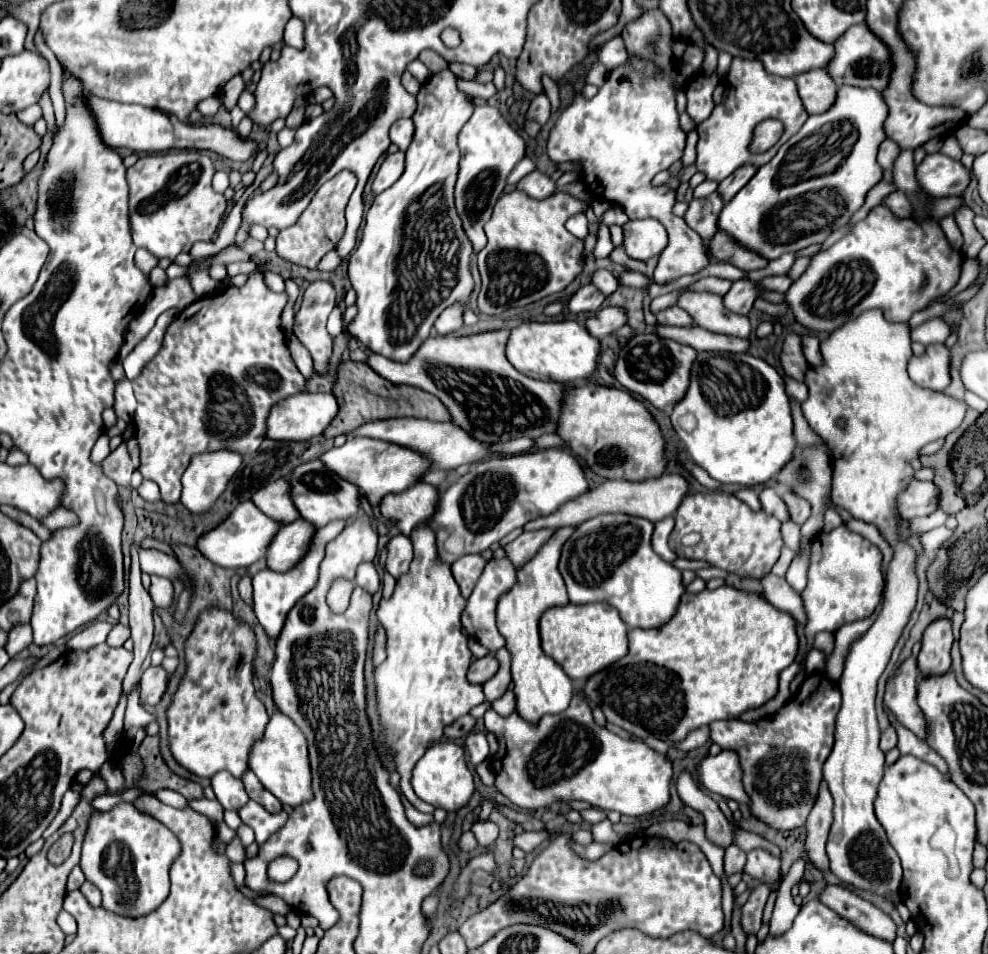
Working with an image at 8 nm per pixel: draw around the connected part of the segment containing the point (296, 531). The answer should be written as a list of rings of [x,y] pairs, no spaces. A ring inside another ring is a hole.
[[[295,520],[291,524],[283,524],[277,532],[273,544],[269,546],[267,566],[277,572],[287,572],[289,568],[297,566],[301,558],[311,550],[315,528],[307,520]]]

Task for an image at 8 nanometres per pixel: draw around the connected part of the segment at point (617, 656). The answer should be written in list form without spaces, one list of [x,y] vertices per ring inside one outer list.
[[[567,604],[551,608],[541,618],[539,630],[545,654],[549,654],[579,688],[585,684],[585,680],[589,680],[589,676],[595,676],[603,668],[615,664],[629,652],[629,630],[619,612],[609,604]]]

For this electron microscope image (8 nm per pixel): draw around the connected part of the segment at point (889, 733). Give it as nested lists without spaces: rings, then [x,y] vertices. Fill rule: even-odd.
[[[889,726],[883,734],[881,734],[881,750],[883,750],[883,754],[887,754],[889,750],[893,750],[897,746],[897,734],[895,734],[895,730]]]

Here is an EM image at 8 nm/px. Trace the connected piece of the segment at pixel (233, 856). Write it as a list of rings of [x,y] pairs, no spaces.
[[[235,838],[229,846],[227,846],[227,858],[233,860],[233,862],[243,862],[243,846],[239,842],[239,838]]]

